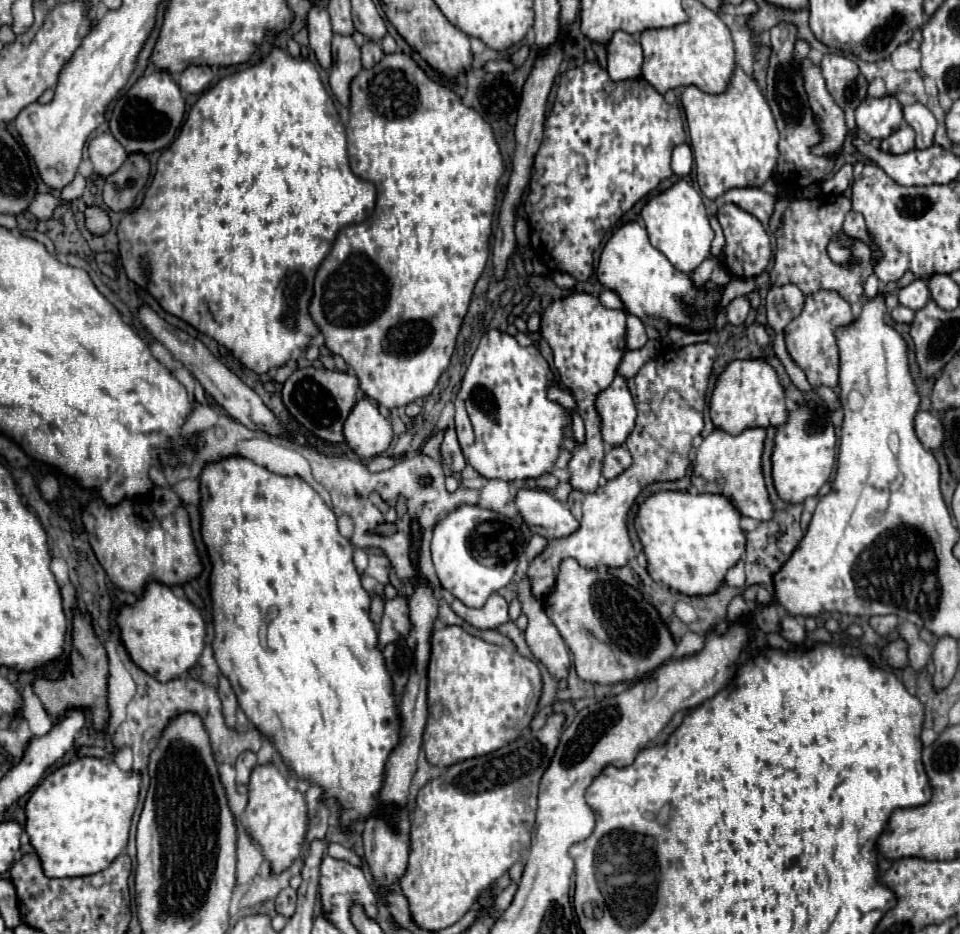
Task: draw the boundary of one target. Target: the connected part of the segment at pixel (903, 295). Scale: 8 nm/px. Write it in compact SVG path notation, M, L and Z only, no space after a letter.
M915 280L907 286L899 288L899 302L911 310L919 310L929 300L929 288L925 280Z

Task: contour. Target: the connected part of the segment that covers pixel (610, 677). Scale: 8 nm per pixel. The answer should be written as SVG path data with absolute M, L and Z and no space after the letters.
M563 560L555 590L543 600L543 606L573 652L581 680L619 684L635 676L635 672L655 670L673 658L675 642L657 610L639 590L613 578L605 566L585 570L577 560Z

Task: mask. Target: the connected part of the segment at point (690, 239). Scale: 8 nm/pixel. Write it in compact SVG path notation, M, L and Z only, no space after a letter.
M681 179L669 190L653 196L641 210L641 218L645 222L651 244L659 248L669 258L669 262L685 274L693 272L709 256L709 248L713 242L707 208L703 204L701 194L693 187L690 181Z

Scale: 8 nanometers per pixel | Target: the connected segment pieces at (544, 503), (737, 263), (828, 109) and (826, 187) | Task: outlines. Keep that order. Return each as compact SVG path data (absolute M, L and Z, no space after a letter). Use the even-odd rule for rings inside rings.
M521 488L515 494L515 508L533 534L541 534L549 540L565 538L579 528L577 520L557 498L545 490Z
M723 204L717 212L717 218L719 218L719 224L721 224L721 228L725 232L725 240L727 240L725 260L723 260L725 270L731 274L731 278L757 278L767 268L769 258L771 258L769 236L763 230L761 222L735 204Z
M797 38L795 42L795 62L799 64L801 76L805 80L805 92L809 96L809 104L819 120L823 140L815 148L815 154L839 154L843 140L847 136L847 126L845 126L845 116L843 110L831 100L831 94L827 92L825 80L819 72L819 66L809 58L811 46Z
M845 164L833 178L823 180L821 190L823 190L825 194L831 194L831 192L841 194L841 192L845 192L845 190L851 186L851 182L853 182L853 166L851 166L851 164Z

